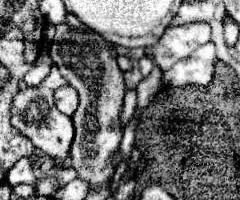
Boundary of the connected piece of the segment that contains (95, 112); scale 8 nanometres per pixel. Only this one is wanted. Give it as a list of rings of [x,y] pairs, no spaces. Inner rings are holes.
[[[56,24],[50,56],[66,82],[80,94],[80,106],[72,116],[76,130],[70,146],[72,166],[76,168],[78,178],[84,178],[90,184],[106,184],[114,174],[110,158],[120,148],[122,140],[118,116],[124,98],[124,76],[116,64],[116,56],[112,56],[112,44],[104,42],[104,38],[92,30],[76,30],[70,24]]]

